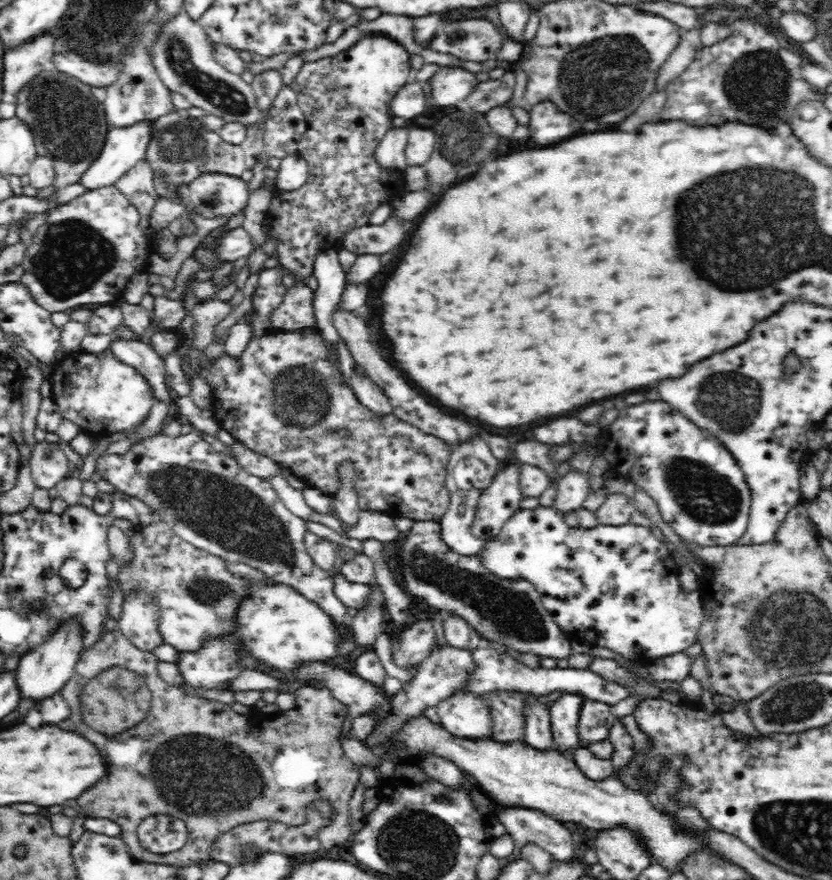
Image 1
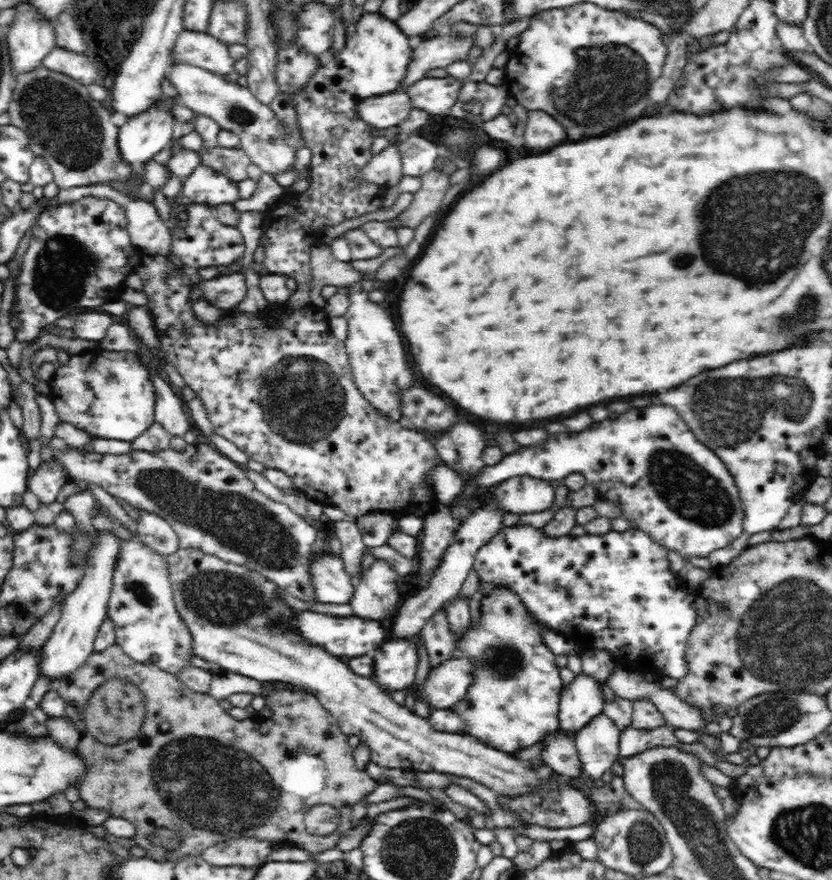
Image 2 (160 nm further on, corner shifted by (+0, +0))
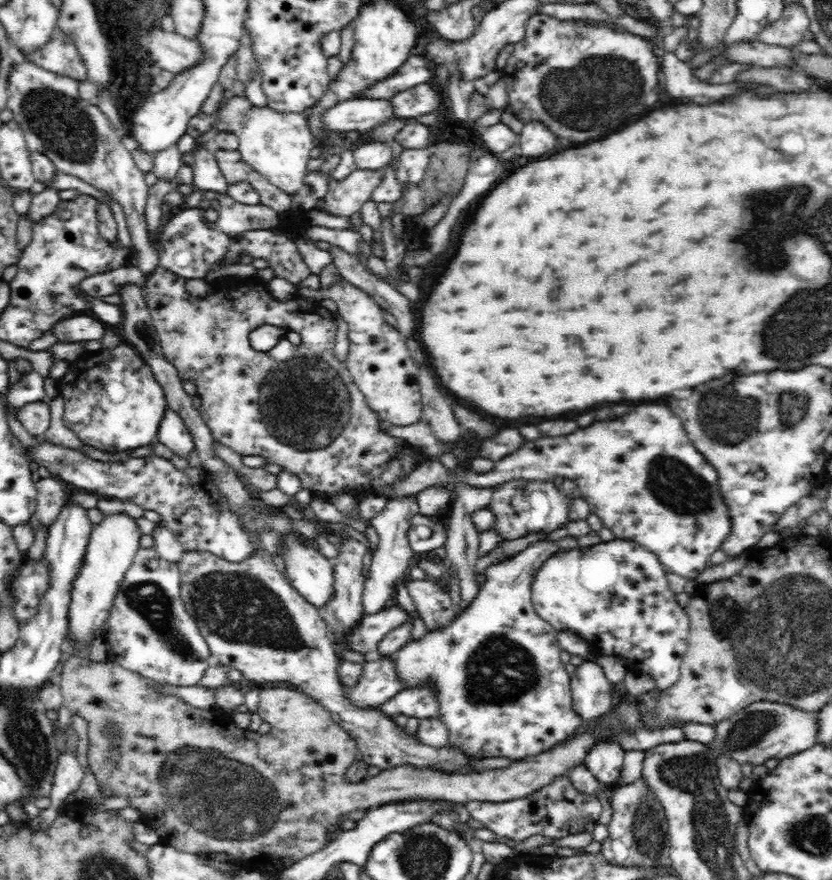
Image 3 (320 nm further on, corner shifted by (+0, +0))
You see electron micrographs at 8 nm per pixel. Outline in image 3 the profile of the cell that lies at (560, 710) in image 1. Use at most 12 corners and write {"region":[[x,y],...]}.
{"region":[[594,661],[571,675],[571,707],[592,722],[614,709],[612,683]]}

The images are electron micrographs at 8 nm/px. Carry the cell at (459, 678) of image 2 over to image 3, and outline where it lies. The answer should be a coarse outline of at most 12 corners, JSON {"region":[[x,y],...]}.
{"region":[[416,686],[379,709],[387,717],[436,717],[437,694]]}

